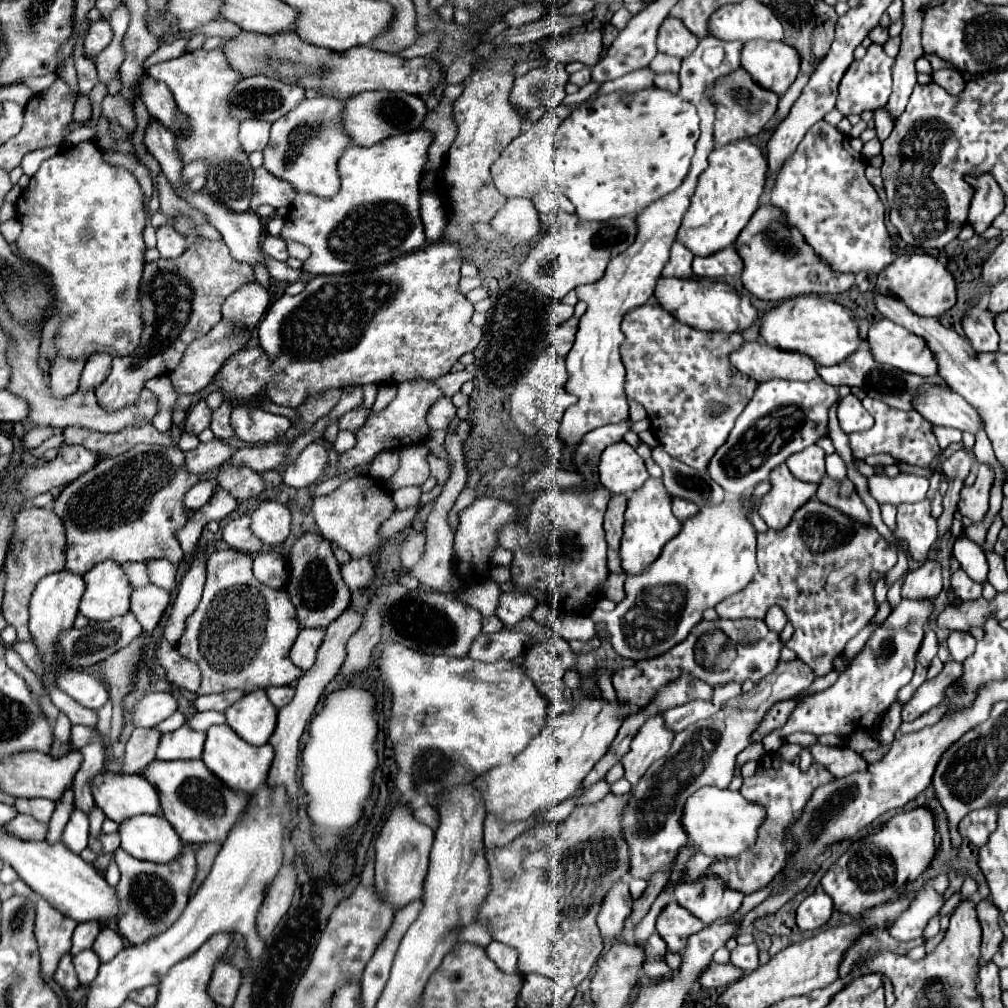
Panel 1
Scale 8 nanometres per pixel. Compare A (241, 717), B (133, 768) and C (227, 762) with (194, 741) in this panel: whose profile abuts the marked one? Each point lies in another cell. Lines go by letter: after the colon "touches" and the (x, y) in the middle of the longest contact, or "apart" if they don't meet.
A: apart
B: touches (157, 746)
C: touches (203, 745)

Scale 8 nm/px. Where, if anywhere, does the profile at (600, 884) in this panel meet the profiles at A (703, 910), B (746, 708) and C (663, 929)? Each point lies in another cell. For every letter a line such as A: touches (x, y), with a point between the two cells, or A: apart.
A: apart
B: touches (621, 832)
C: apart

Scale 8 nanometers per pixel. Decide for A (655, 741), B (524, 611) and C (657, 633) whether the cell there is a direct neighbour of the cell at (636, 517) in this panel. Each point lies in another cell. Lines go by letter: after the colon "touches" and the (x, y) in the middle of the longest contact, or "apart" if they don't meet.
A: apart
B: apart
C: touches (659, 554)

